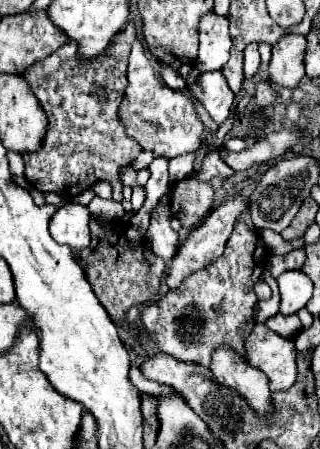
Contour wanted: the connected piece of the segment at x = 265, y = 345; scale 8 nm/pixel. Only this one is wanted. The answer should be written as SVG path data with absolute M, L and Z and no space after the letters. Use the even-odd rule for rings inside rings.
M256 324L246 340L246 362L262 370L274 392L288 390L298 376L294 340L272 332L266 324Z

